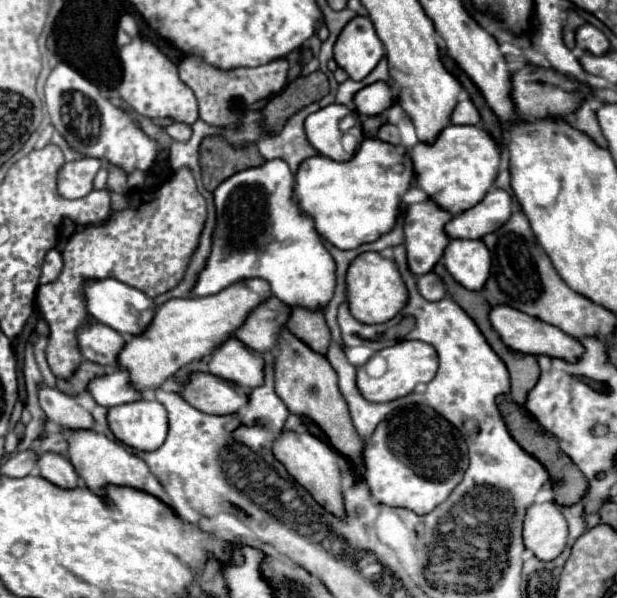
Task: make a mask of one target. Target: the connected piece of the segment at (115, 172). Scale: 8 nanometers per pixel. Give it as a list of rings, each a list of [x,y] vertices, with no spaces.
[[[107,163],[107,171],[109,171],[109,187],[115,193],[127,193],[127,175],[125,175],[125,171],[121,171],[121,167],[113,167],[111,163]]]

